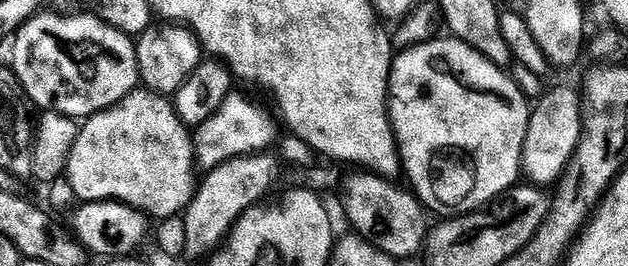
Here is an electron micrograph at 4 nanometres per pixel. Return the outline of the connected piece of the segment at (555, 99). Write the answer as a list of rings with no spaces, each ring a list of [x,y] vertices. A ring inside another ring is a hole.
[[[552,88],[533,106],[522,148],[521,172],[535,187],[550,187],[562,176],[582,136],[580,97],[570,89]]]

